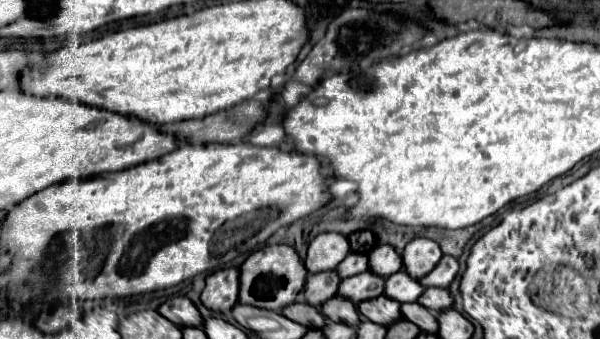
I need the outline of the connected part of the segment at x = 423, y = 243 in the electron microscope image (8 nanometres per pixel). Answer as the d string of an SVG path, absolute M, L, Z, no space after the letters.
M413 239L411 243L407 243L407 247L403 249L403 269L413 275L413 279L421 279L425 277L429 271L433 271L433 267L437 265L437 261L441 259L441 249L435 241L429 239Z

